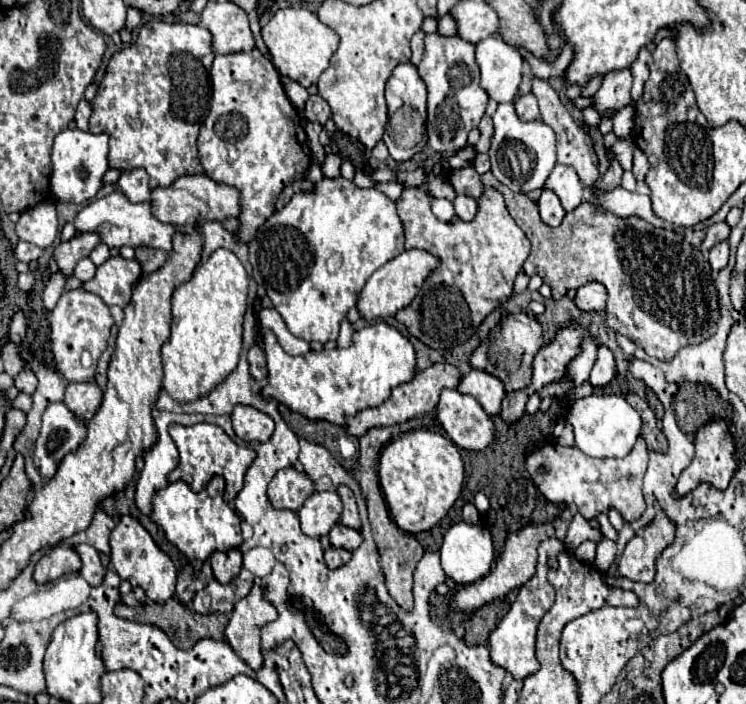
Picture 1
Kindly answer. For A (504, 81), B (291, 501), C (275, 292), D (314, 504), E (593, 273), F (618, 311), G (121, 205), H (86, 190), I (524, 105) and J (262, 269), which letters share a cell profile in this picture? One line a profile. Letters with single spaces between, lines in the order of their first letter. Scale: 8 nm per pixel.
A
B
C J
D
E F
G
H
I

